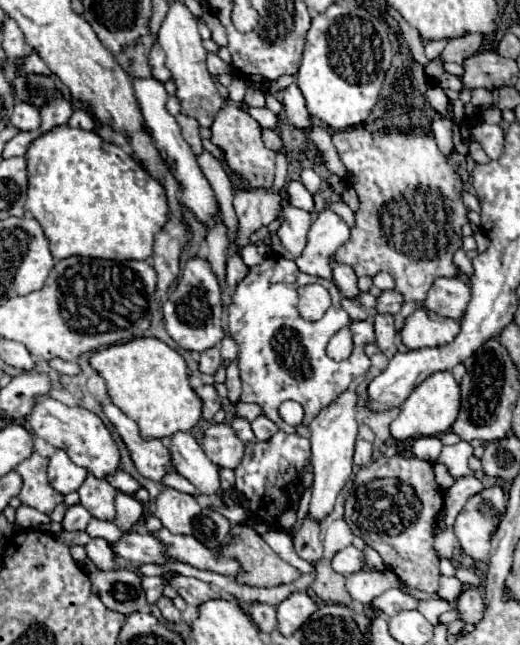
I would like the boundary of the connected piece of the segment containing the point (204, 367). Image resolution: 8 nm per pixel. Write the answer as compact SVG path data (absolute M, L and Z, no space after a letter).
M217 347L207 349L207 351L201 353L201 357L199 357L199 371L201 373L213 375L219 365L221 365L221 355L219 355L219 349Z

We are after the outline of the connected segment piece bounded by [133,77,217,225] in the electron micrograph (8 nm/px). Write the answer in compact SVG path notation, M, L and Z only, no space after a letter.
M135 77L135 79L133 79L133 89L135 89L135 95L137 95L139 103L141 103L141 111L143 111L143 117L145 117L145 125L149 127L151 137L153 137L153 141L155 141L161 157L167 159L167 161L173 161L175 177L179 179L179 183L181 183L181 187L183 187L183 189L181 189L181 201L183 201L183 205L189 207L201 223L211 225L211 223L213 223L213 215L215 215L215 211L217 211L215 193L213 193L209 181L205 179L203 171L199 169L191 147L185 143L185 139L183 139L183 135L181 135L181 127L177 125L175 117L173 117L173 115L167 111L167 107L165 107L169 95L167 95L163 83L159 83L159 81L153 79L153 77L149 77L149 79Z

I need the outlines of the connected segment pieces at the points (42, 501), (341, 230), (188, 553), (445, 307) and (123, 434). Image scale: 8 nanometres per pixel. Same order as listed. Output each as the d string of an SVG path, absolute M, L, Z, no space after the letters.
M33 453L29 459L19 463L15 471L23 477L23 487L17 495L21 503L35 507L41 513L51 513L63 501L63 495L47 481L47 459Z
M321 211L311 223L307 233L307 245L299 257L295 257L297 267L307 275L317 275L323 279L333 279L331 261L335 251L347 243L349 227L333 211Z
M165 527L155 531L153 535L167 547L167 555L171 555L171 559L175 561L183 561L197 569L209 569L209 571L223 573L229 577L237 575L239 571L237 561L219 557L215 551L203 547L193 535L173 535Z
M439 277L431 285L427 299L423 299L421 307L435 311L437 315L443 315L443 317L461 319L467 309L469 299L471 299L471 289L467 283L459 279Z
M101 403L101 409L115 427L115 431L119 433L119 437L123 439L125 447L129 449L137 471L147 479L159 481L171 469L171 455L167 447L163 447L159 439L149 439L149 441L141 439L137 423L129 419L113 403Z

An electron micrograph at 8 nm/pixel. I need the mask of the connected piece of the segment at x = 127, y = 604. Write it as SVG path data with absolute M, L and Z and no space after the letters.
M95 571L89 575L95 595L111 611L129 615L133 611L147 611L145 591L141 589L141 577L135 571Z

